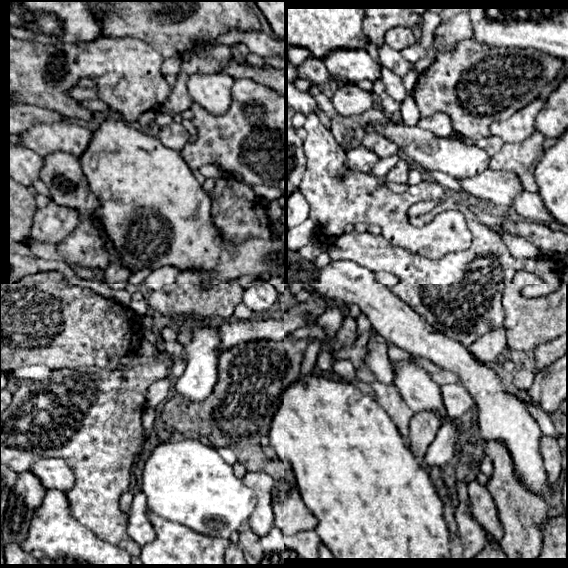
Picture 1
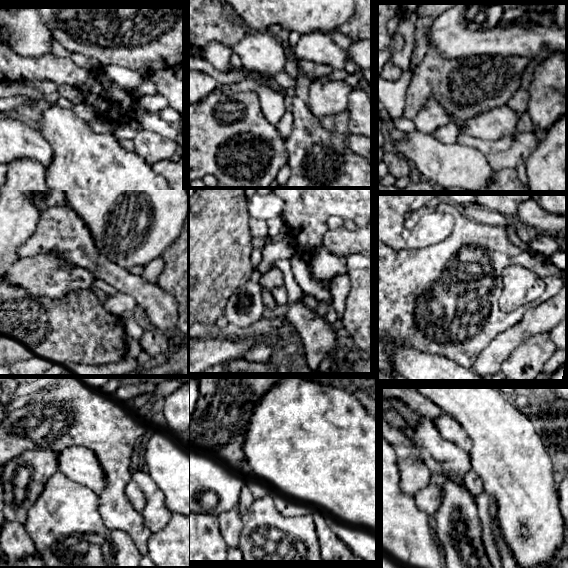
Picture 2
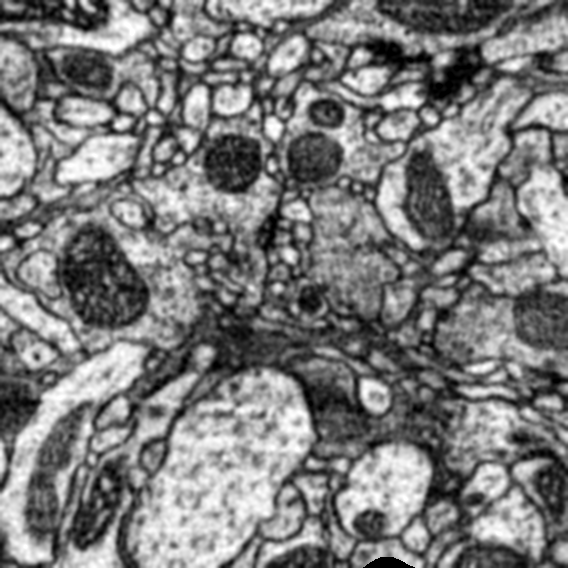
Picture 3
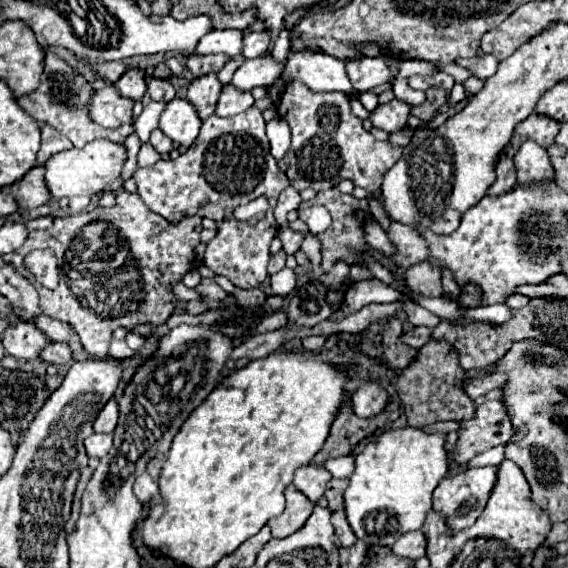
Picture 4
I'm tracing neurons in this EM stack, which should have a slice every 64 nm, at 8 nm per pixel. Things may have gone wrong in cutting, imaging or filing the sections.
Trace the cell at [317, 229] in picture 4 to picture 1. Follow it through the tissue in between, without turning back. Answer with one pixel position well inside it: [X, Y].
[296, 210]

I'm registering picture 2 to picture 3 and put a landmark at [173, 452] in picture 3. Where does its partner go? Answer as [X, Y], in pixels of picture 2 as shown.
[391, 476]

